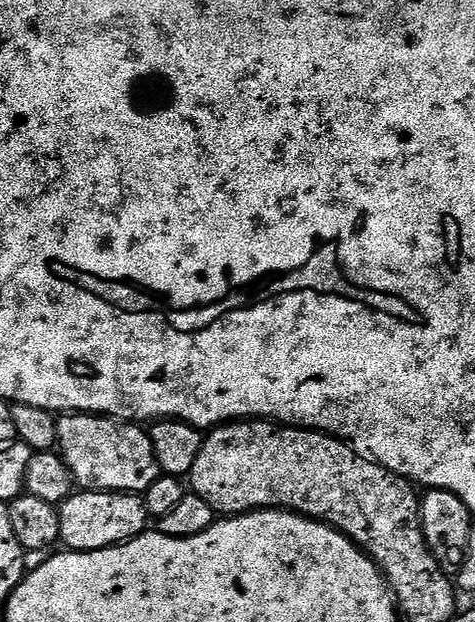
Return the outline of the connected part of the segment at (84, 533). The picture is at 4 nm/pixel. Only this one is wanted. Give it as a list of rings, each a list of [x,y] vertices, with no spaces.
[[[77,490],[65,502],[59,504],[60,543],[69,551],[97,551],[129,543],[143,535],[150,527],[148,507],[136,493],[115,491]]]

